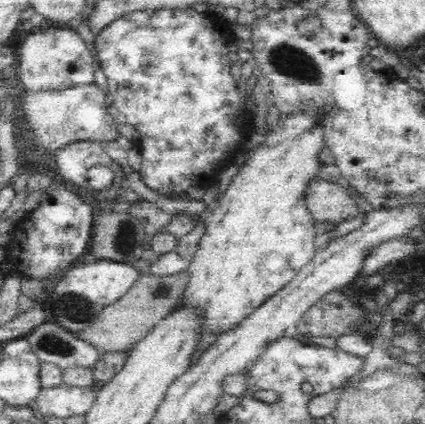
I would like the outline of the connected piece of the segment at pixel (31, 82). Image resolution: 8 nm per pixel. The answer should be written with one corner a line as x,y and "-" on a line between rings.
40,29
28,34
19,50
17,63
25,89
32,92
62,91
84,84
94,83
96,67
86,43
72,29

